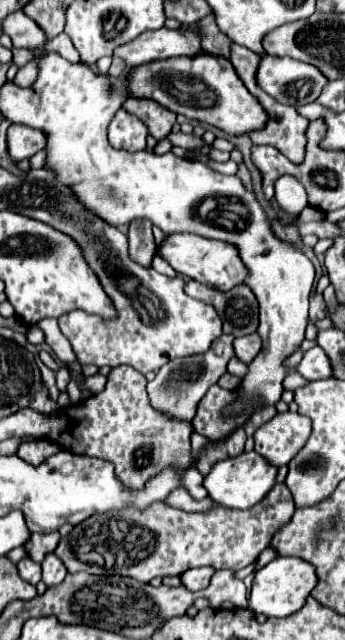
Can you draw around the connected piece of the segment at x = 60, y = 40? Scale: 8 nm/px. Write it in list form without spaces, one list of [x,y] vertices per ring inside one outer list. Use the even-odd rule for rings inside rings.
[[[59,33],[51,43],[47,43],[43,49],[43,55],[55,51],[55,53],[61,53],[63,59],[67,59],[69,63],[79,63],[79,53],[73,49],[71,45],[71,39],[65,35],[65,33]]]

